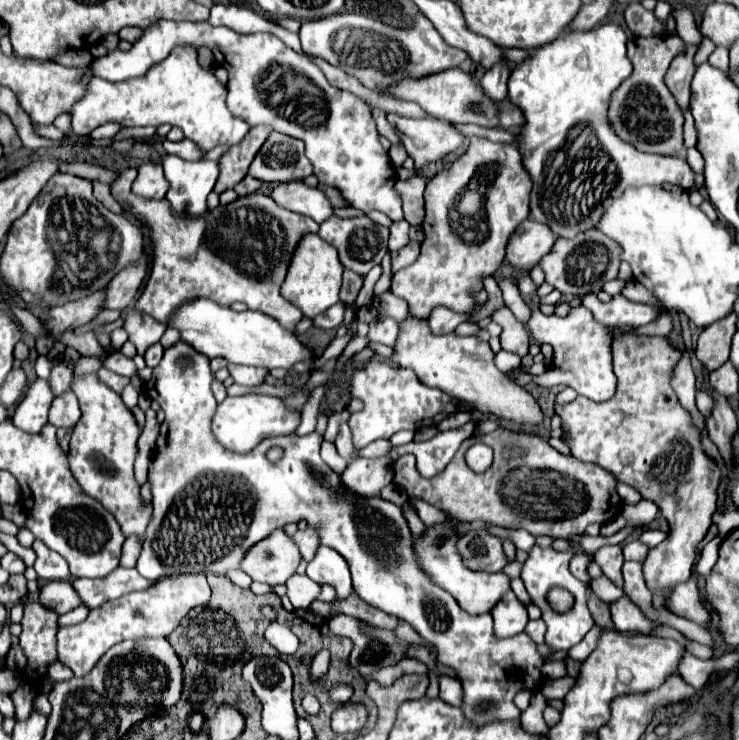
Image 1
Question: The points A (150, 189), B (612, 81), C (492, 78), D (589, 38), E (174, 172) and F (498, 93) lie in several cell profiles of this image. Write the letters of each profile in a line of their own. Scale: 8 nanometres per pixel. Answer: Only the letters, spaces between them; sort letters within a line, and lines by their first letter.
A
B D
C F
E

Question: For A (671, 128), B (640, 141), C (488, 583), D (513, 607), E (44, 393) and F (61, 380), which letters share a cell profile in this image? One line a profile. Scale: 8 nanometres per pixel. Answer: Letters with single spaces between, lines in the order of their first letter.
A B
C
D
E
F

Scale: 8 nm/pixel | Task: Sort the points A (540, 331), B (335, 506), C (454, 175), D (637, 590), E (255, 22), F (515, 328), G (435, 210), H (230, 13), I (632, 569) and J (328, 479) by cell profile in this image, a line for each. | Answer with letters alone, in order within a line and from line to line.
A
B J
C G
D I
E H
F

